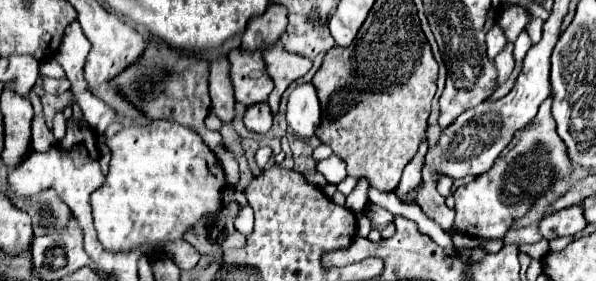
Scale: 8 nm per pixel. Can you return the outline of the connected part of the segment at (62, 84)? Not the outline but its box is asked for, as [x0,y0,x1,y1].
[44,78,70,94]

